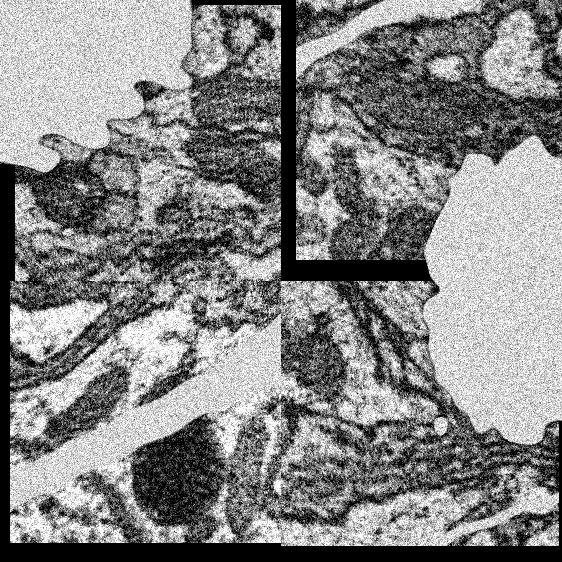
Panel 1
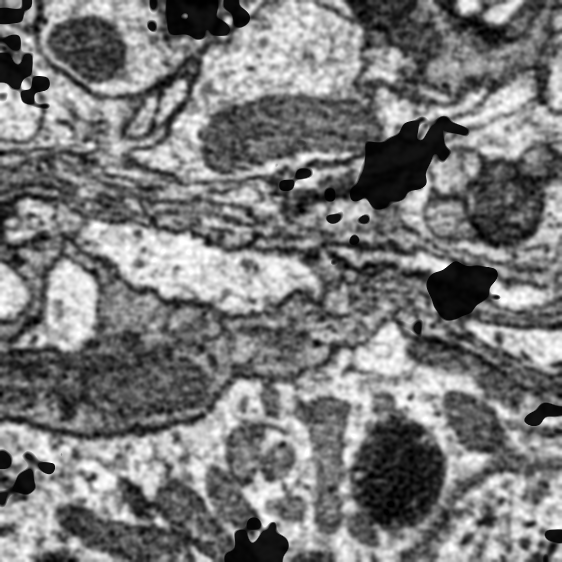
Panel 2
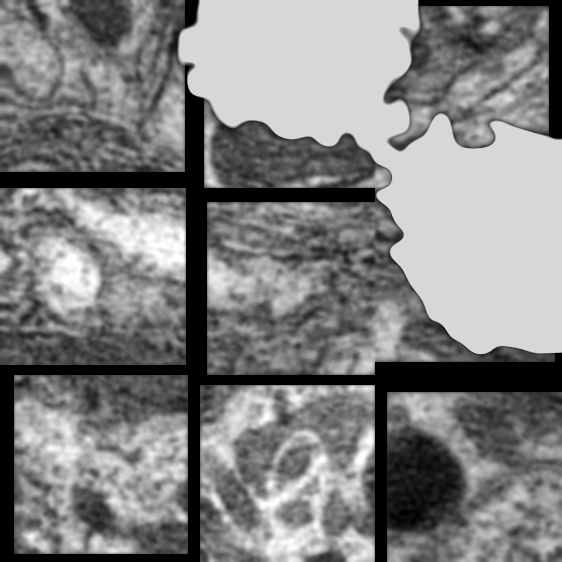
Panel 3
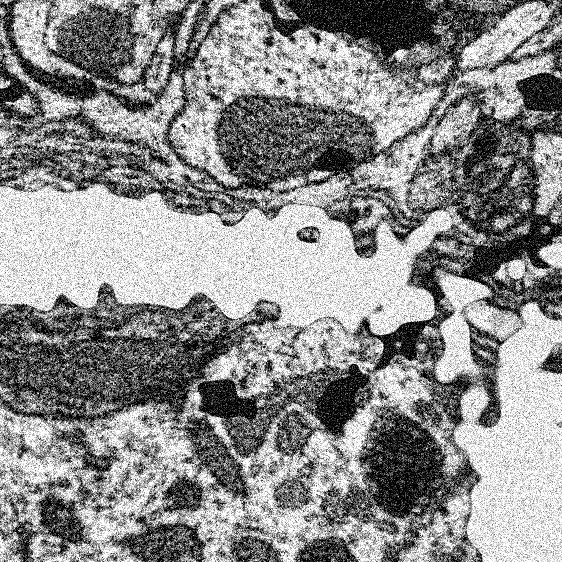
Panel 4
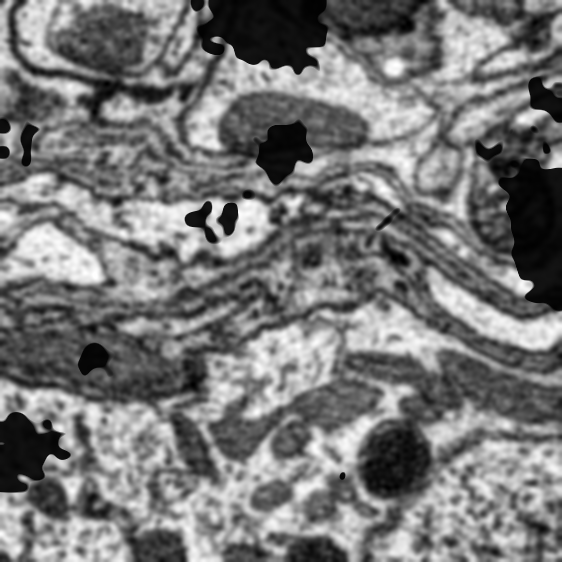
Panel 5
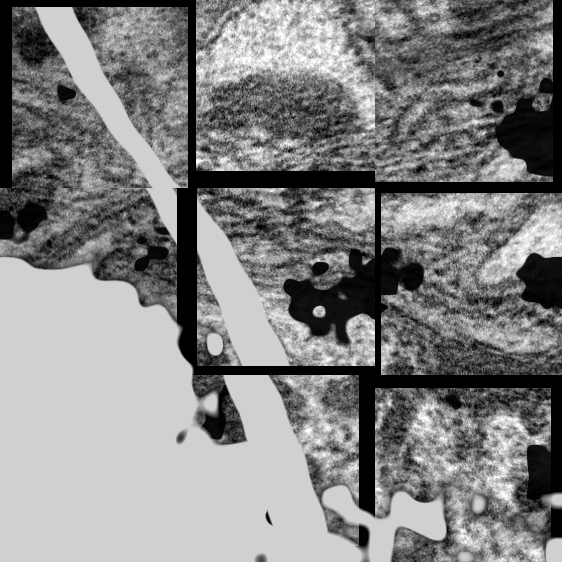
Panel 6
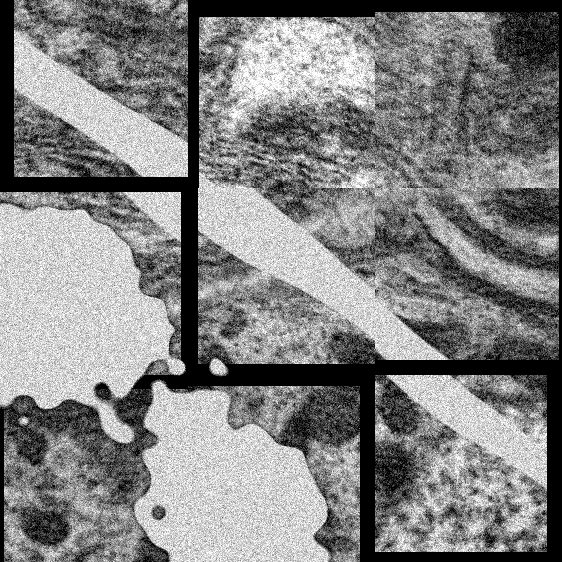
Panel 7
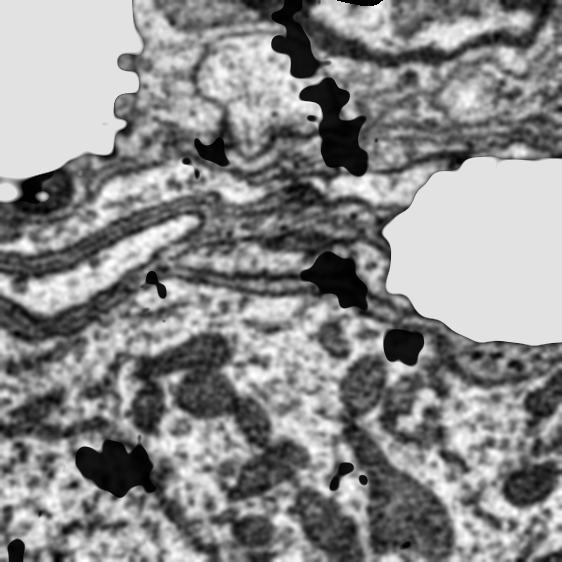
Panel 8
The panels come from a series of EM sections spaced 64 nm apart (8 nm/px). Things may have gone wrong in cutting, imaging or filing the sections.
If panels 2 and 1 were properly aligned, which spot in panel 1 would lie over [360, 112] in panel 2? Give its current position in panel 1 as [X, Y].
[219, 86]

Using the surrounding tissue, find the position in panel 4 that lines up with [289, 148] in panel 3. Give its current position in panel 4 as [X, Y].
[289, 138]

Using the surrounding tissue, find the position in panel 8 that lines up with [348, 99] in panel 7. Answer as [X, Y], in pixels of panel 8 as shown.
[225, 112]

